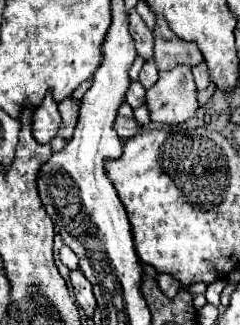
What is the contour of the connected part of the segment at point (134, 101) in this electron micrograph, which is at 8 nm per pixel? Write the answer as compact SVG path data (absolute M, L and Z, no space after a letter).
M131 82L129 84L129 90L125 94L125 102L131 106L131 108L137 108L145 102L145 88L141 86L141 82Z

